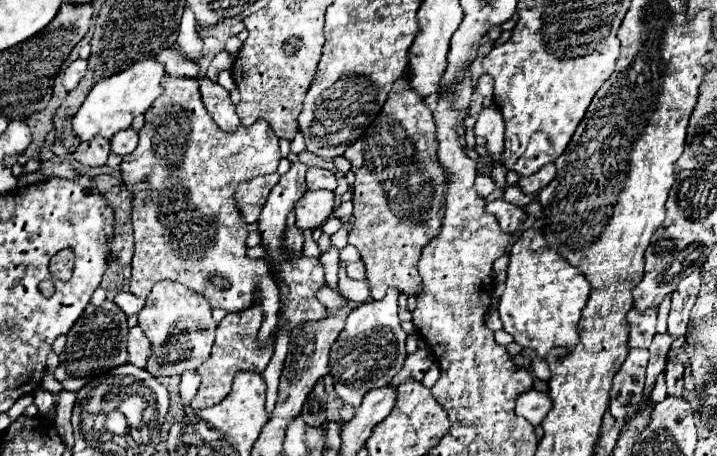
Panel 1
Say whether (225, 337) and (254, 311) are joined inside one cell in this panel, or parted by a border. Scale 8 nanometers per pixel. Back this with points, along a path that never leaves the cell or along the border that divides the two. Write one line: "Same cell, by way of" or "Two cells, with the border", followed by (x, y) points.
Same cell, by way of (251, 325)

